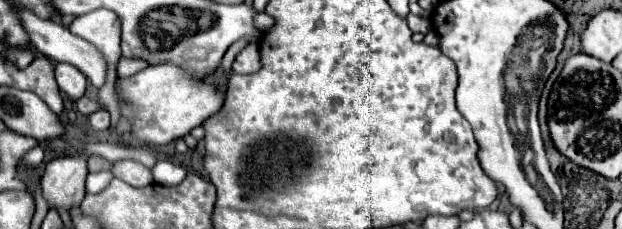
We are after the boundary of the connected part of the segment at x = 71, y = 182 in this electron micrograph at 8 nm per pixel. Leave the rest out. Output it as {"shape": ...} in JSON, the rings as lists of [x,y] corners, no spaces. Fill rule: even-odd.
{"shape":[[[58,157],[50,161],[40,179],[42,197],[50,209],[74,209],[82,203],[84,179],[88,175],[86,157]]]}

